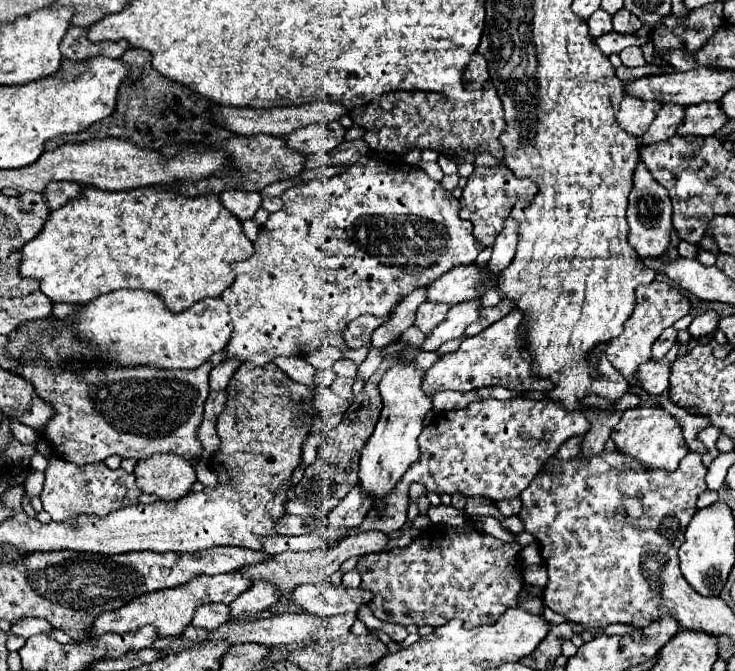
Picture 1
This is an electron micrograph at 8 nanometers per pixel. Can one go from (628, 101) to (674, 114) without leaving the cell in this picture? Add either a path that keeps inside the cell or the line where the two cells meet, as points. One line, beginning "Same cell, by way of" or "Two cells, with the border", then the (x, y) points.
Two cells, with the border (640, 139), (651, 127), (663, 104)

